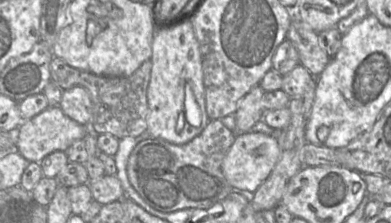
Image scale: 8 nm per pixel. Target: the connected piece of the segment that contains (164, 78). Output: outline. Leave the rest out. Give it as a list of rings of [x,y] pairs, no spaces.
[[[192,21],[155,31],[150,60],[146,133],[150,138],[161,138],[175,145],[186,144],[211,121],[206,111],[202,55]]]

